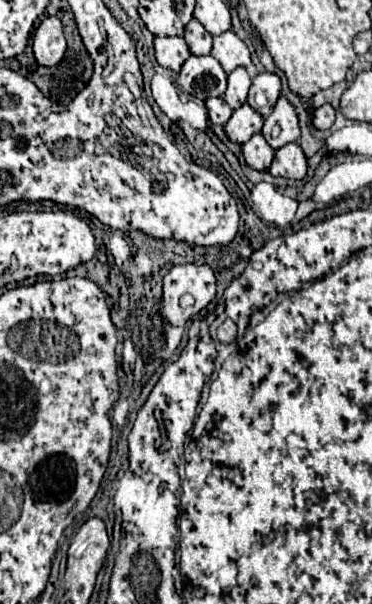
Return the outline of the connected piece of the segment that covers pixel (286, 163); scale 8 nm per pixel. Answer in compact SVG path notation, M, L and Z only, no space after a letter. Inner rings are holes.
M286 143L274 155L270 165L270 175L286 177L286 179L304 179L306 175L306 157L296 143Z

